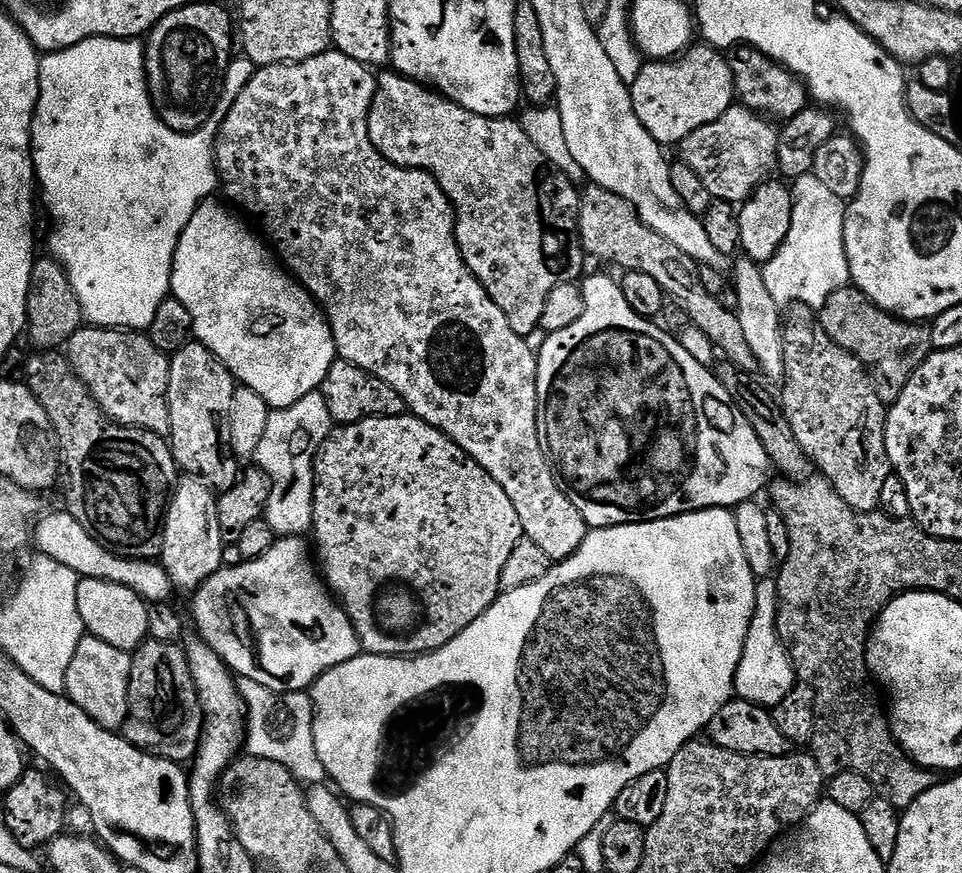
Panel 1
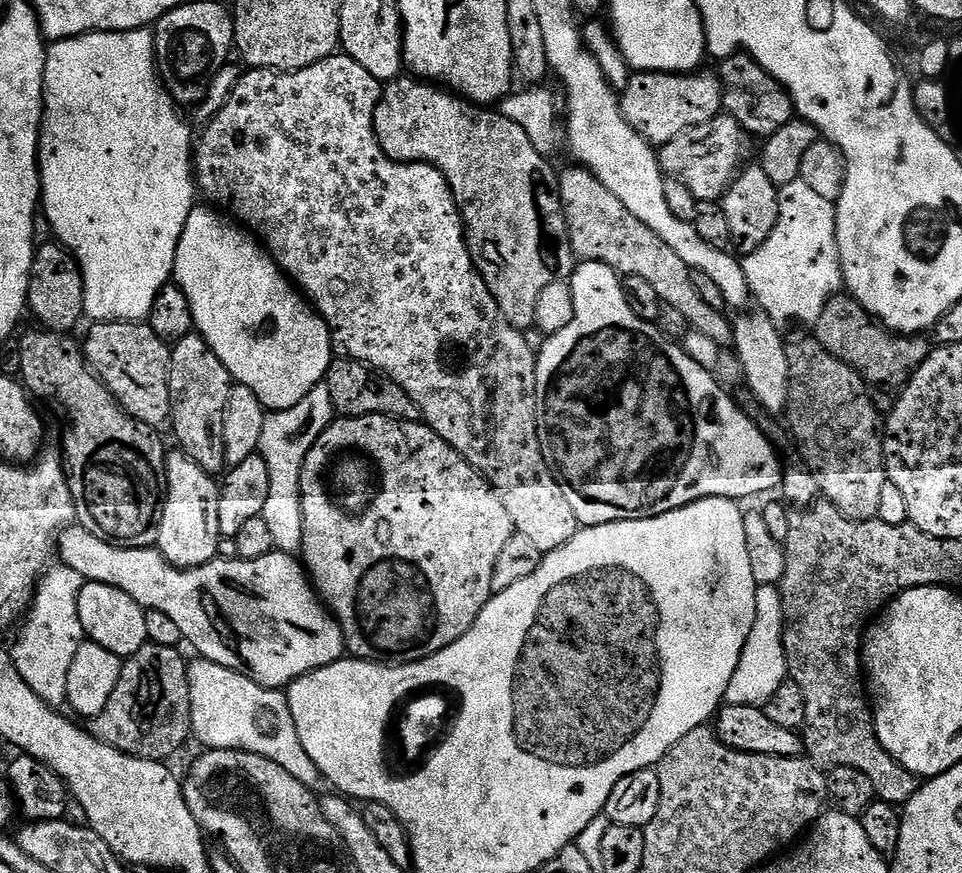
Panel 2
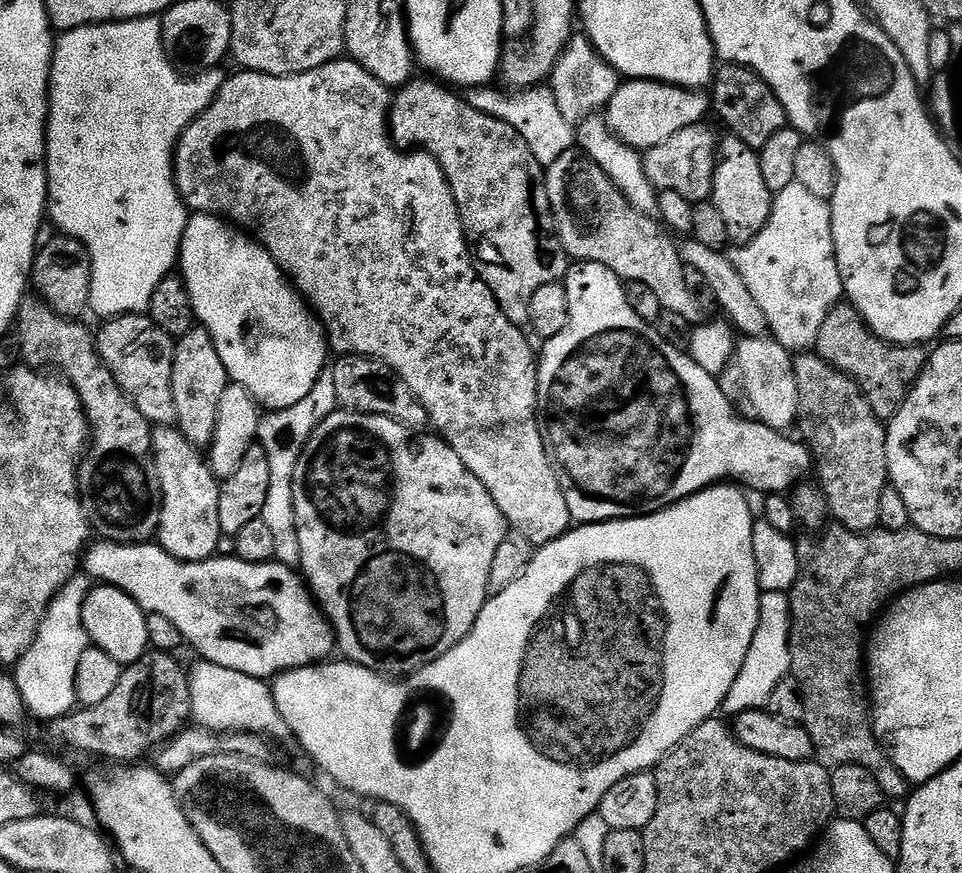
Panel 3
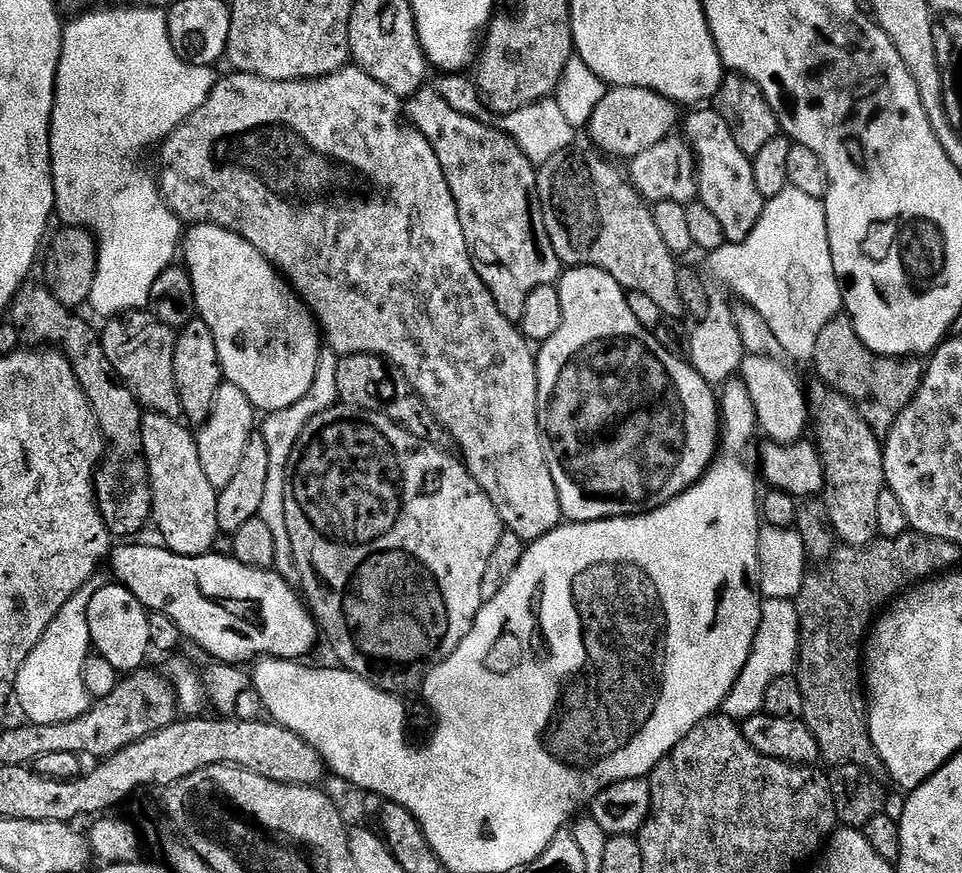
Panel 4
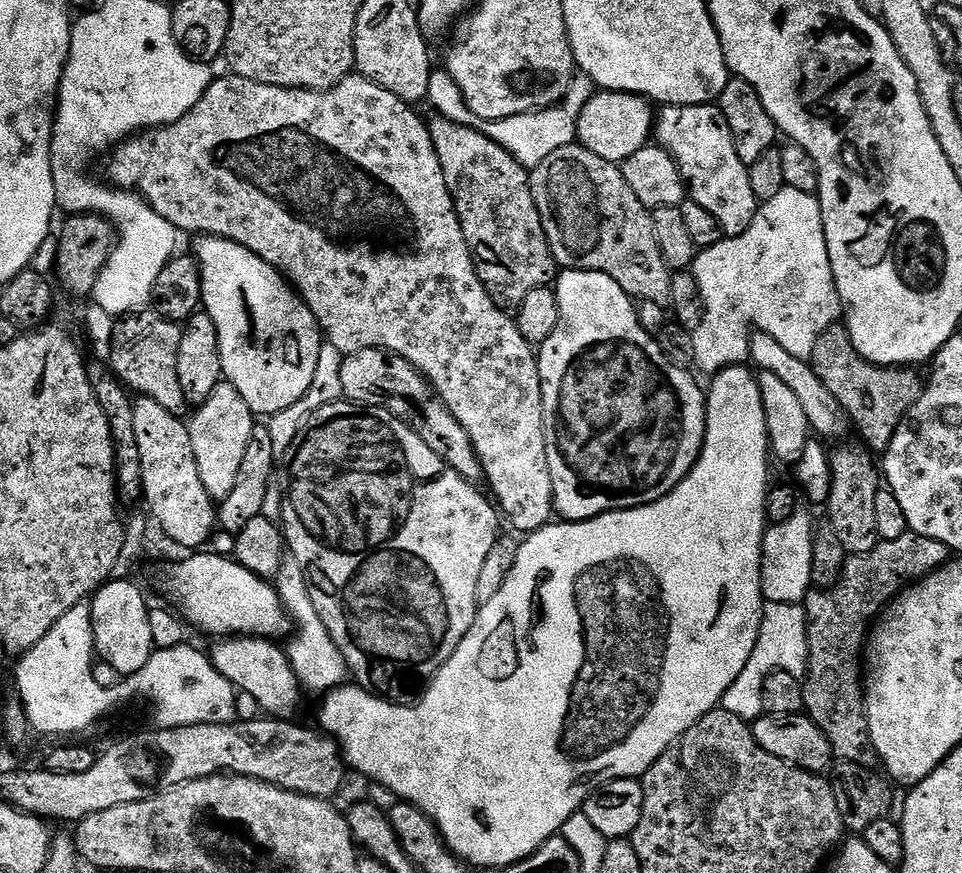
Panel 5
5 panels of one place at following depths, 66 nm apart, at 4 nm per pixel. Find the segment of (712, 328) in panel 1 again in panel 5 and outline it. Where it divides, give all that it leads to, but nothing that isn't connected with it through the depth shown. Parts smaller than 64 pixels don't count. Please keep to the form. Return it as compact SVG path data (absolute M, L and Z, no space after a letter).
M577 142L562 146L562 150L554 150L550 158L531 169L530 175L534 202L538 206L538 214L542 214L542 230L546 230L550 250L561 269L573 268L583 272L606 274L614 278L614 282L618 282L618 286L622 286L622 290L633 301L649 300L670 305L673 271L666 258L662 258L658 238L654 238L652 213L646 206L642 206L642 202L638 202L638 194L630 190L630 182L626 182L621 165L606 162L606 158L598 158L598 154L590 154L590 150Z

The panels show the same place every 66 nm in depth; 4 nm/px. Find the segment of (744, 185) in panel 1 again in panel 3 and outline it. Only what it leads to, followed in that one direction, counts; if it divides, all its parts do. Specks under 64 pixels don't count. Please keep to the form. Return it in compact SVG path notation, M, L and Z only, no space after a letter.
M701 122L678 130L678 134L666 138L666 142L662 142L662 146L654 146L643 153L646 178L650 178L652 185L660 192L682 194L682 198L692 201L693 205L705 203L711 197L718 159L718 135L716 136L715 130L707 128L706 125L707 123Z

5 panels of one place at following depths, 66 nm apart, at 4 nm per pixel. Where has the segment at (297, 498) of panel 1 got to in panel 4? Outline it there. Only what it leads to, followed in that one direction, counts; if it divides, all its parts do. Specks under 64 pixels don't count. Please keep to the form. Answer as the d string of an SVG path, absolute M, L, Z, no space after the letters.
M331 350L321 351L318 358L318 370L314 374L314 382L306 394L294 406L286 406L286 410L267 413L259 425L258 434L266 442L266 450L270 457L270 475L266 477L266 490L262 497L260 520L266 522L269 530L274 530L274 571L288 584L299 585L298 562L294 562L294 546L290 546L290 530L286 528L286 482L292 467L292 455L298 451L302 441L302 430L318 414L337 407L338 394L338 362L340 357Z

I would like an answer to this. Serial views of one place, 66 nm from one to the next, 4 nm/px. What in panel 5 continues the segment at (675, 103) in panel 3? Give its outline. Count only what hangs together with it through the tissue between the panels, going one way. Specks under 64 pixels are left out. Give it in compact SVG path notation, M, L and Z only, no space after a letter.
M597 91L586 102L584 109L576 117L576 139L590 154L598 154L598 158L606 158L606 162L623 165L638 150L649 147L654 136L654 108L649 101L642 96L635 96L629 92Z

